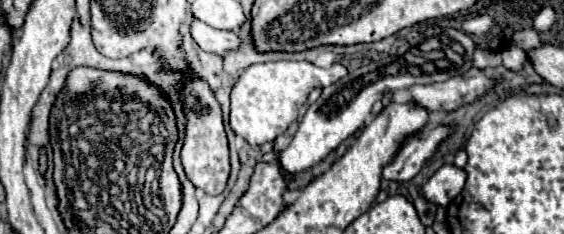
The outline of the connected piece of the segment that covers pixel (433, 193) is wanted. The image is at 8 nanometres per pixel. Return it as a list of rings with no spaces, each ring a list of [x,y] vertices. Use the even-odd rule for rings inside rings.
[[[457,166],[439,168],[425,184],[421,184],[421,198],[437,206],[449,206],[449,202],[461,192],[465,184],[465,170]]]

